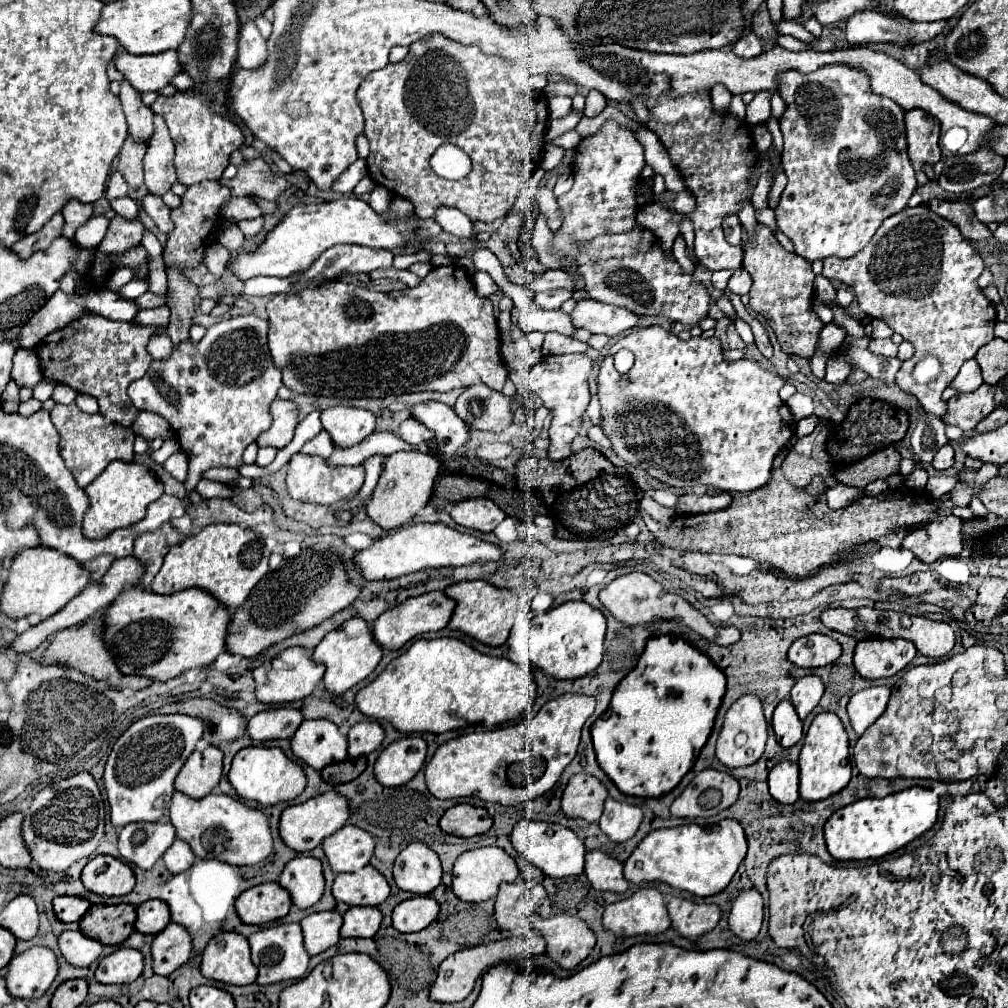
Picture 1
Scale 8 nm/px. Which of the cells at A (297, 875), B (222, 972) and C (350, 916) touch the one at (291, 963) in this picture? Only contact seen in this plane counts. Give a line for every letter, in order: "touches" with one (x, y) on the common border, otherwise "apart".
A: apart
B: touches (252, 960)
C: apart

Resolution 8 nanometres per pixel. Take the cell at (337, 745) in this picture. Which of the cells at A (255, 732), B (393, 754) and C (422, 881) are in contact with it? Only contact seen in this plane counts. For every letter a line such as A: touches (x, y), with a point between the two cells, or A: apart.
A: touches (296, 728)
B: apart
C: apart

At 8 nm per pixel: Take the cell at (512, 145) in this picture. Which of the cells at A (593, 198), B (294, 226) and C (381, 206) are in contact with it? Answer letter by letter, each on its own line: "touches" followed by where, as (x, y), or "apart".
A: apart
B: touches (407, 200)
C: touches (387, 188)

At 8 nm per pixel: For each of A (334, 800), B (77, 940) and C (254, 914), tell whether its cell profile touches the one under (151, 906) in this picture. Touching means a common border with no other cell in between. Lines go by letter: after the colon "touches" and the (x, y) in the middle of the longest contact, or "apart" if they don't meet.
A: apart
B: apart
C: apart

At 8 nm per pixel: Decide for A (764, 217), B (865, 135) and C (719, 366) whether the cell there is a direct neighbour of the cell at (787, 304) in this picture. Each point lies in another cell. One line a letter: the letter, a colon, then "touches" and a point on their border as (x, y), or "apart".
A: touches (767, 227)
B: touches (803, 257)
C: apart

